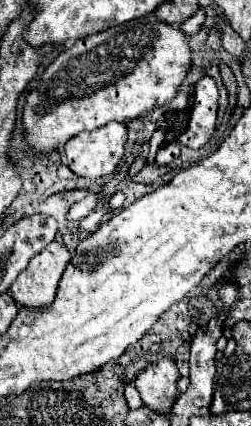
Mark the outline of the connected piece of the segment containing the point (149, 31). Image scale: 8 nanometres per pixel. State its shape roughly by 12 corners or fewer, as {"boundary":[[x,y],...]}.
{"boundary":[[144,17],[66,47],[28,93],[38,151],[174,99],[192,53]]}

